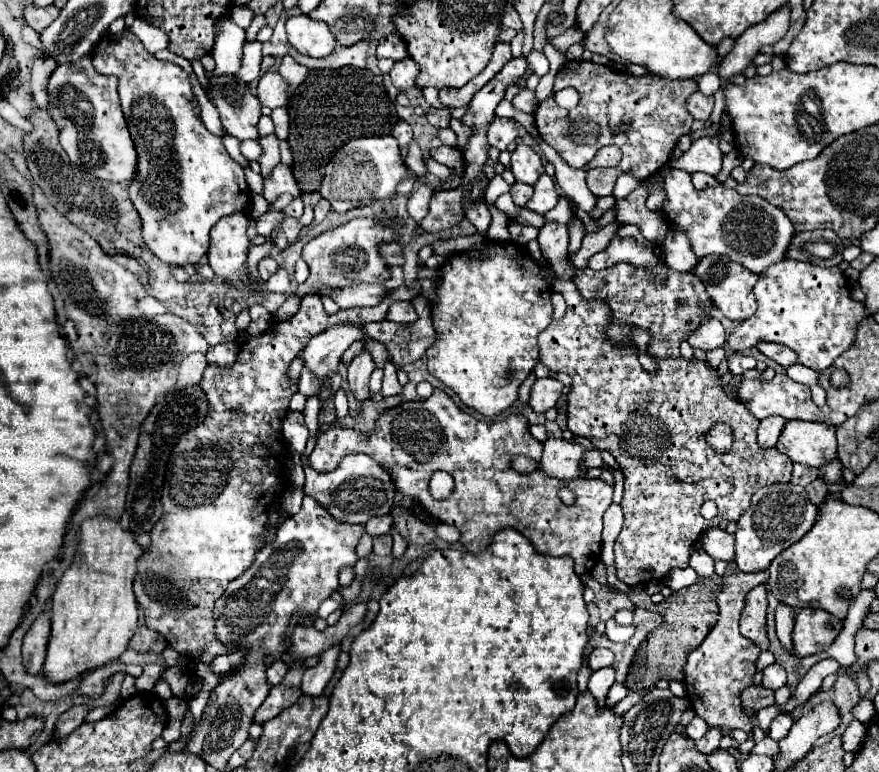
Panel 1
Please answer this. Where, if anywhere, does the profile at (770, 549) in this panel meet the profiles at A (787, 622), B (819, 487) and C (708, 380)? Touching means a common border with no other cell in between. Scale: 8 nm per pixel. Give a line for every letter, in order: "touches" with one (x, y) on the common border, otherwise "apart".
A: apart
B: touches (809, 497)
C: touches (755, 492)

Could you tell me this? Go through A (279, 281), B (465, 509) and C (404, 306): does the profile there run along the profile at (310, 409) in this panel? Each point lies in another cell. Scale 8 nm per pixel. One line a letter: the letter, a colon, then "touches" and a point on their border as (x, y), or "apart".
A: apart
B: touches (314, 447)
C: apart

